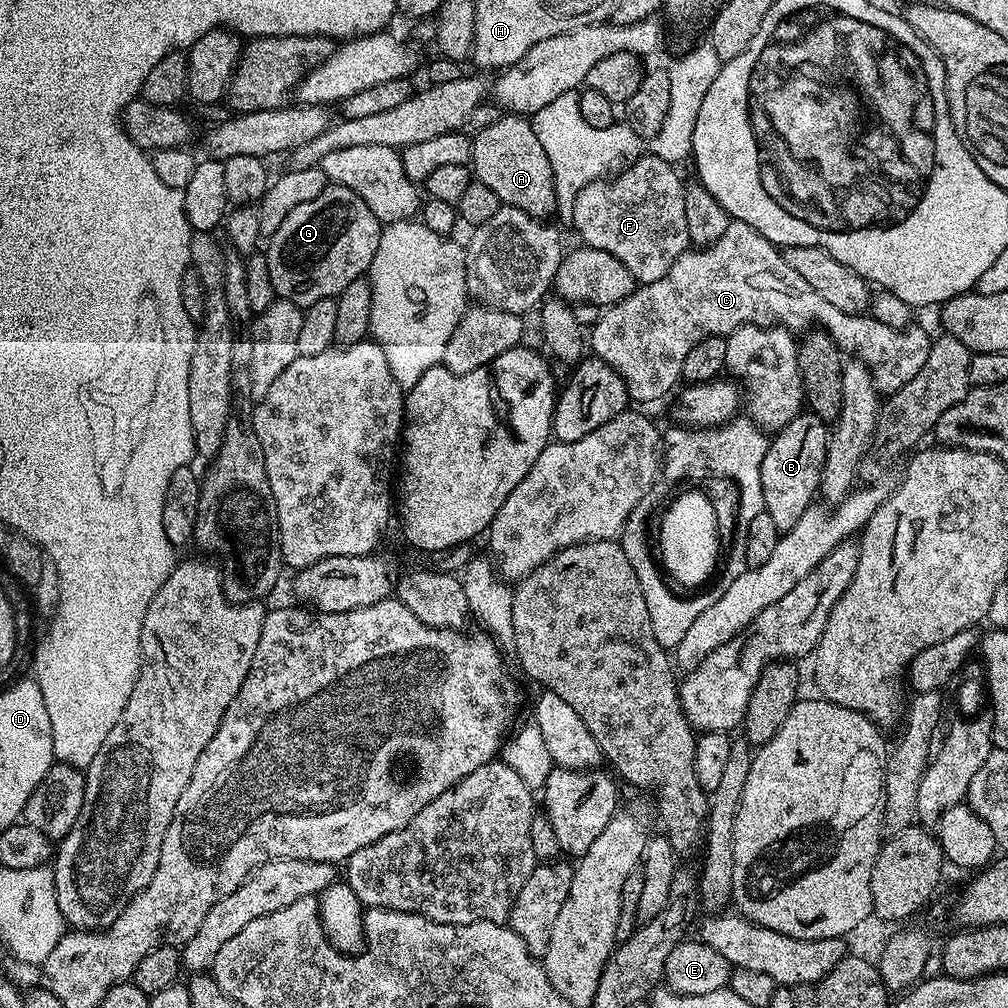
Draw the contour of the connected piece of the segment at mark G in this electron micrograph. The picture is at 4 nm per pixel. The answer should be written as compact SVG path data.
M329 183L322 194L318 194L318 198L310 198L310 202L294 206L294 210L286 214L282 226L278 226L278 230L270 238L269 244L272 245L266 249L266 255L270 266L270 282L274 282L277 297L305 309L319 300L339 296L342 290L353 287L359 281L356 280L359 276L361 279L367 273L378 250L381 231L382 221L354 190L341 184Z

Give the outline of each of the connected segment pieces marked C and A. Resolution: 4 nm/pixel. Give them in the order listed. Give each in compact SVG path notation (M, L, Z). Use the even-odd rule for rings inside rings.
M732 220L726 226L726 232L722 234L717 241L708 247L693 247L687 252L683 252L674 262L674 266L670 266L670 270L662 277L658 278L658 282L650 282L649 284L640 284L636 291L632 292L626 298L622 298L617 302L601 311L600 320L593 324L590 328L590 348L594 351L595 359L601 360L609 364L611 368L624 379L624 385L628 391L629 401L640 404L652 404L655 400L660 400L672 387L675 389L682 380L682 362L686 358L686 354L690 354L690 346L698 346L698 342L702 342L702 338L710 338L711 336L723 336L725 338L734 330L738 330L747 324L763 324L765 326L779 326L788 329L793 334L803 333L805 330L820 329L828 333L828 337L840 347L841 353L847 354L849 357L861 360L868 367L870 374L876 383L876 391L881 394L891 394L896 392L900 387L905 386L906 382L910 382L914 378L914 374L922 369L922 364L926 362L927 354L931 350L933 341L928 338L927 334L920 328L895 328L892 324L887 324L884 320L875 320L872 314L861 314L859 316L851 316L842 310L838 310L838 306L830 306L830 302L826 302L826 298L822 298L822 294L818 294L815 290L798 275L798 270L790 267L790 262L786 262L782 255L781 249L773 244L768 236L758 234L758 230L754 230L746 222L741 220Z
M504 114L498 122L475 135L471 137L470 171L487 189L494 190L501 205L517 208L537 218L548 218L551 212L553 215L557 211L554 170L550 170L550 158L546 158L546 150L542 150L542 142L538 142L538 134L534 134L531 119L520 114Z

